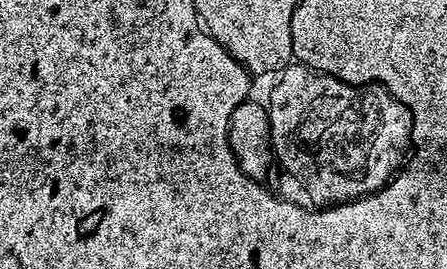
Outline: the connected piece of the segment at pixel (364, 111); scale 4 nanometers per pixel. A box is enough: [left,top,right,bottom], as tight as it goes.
[268,63,414,193]

